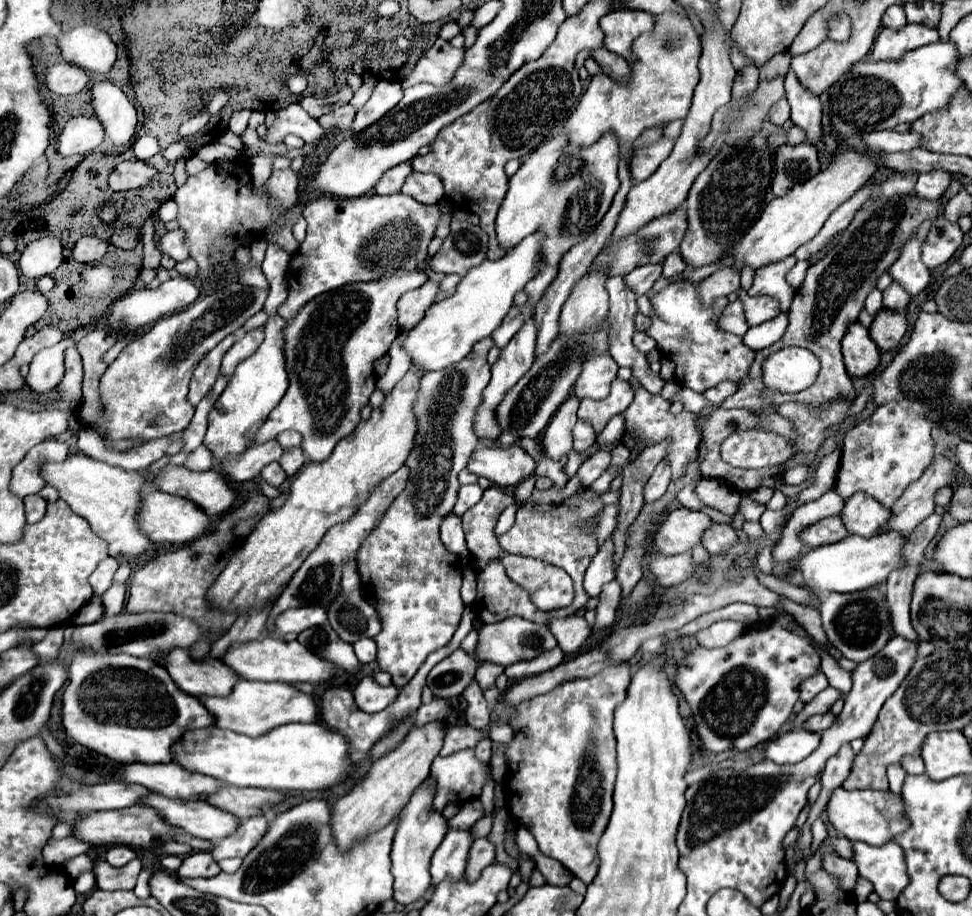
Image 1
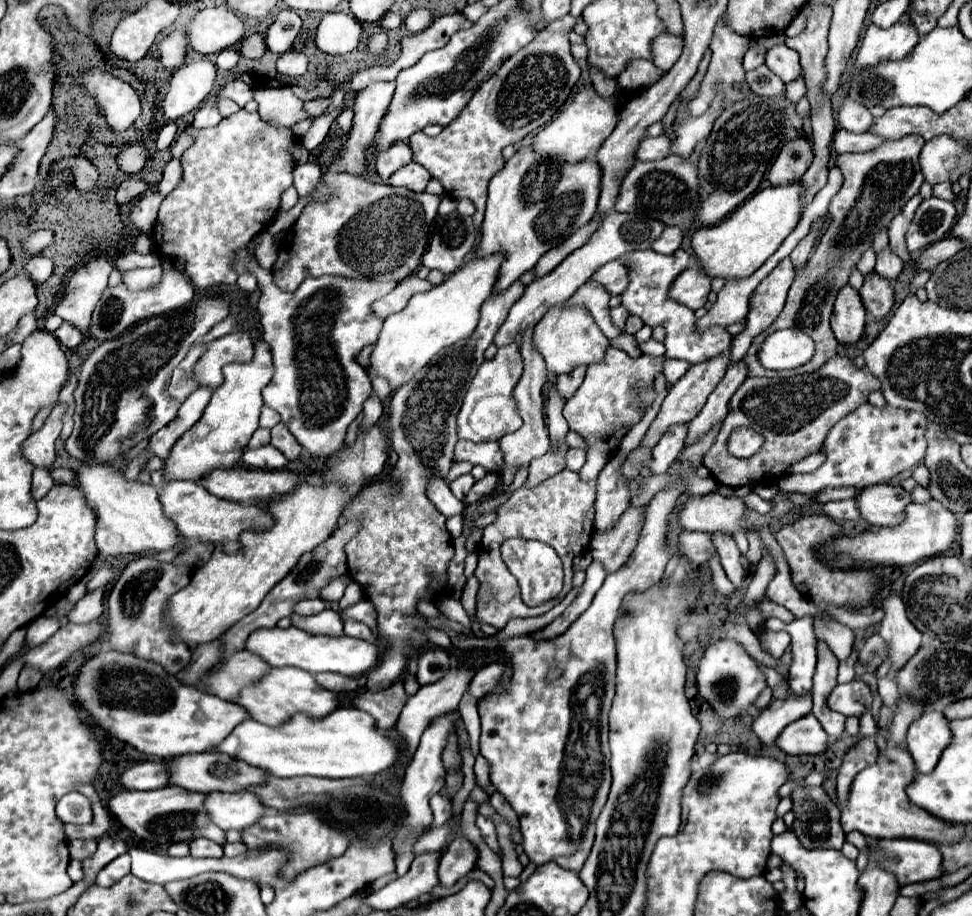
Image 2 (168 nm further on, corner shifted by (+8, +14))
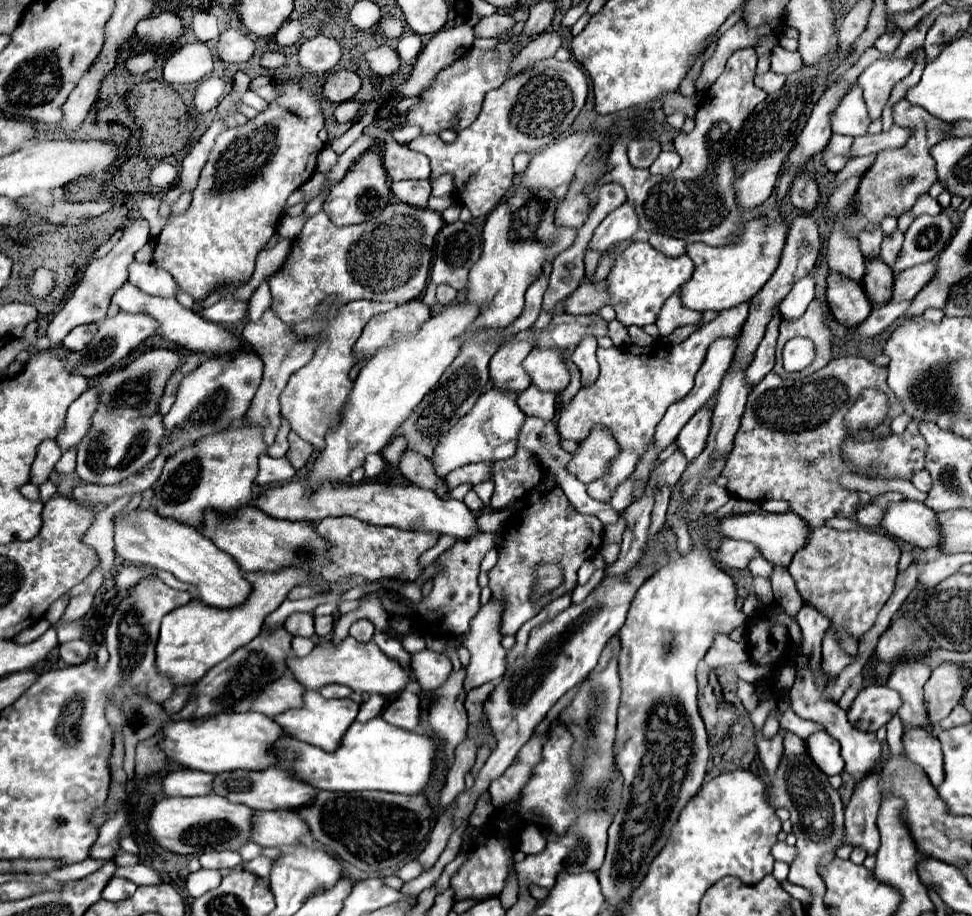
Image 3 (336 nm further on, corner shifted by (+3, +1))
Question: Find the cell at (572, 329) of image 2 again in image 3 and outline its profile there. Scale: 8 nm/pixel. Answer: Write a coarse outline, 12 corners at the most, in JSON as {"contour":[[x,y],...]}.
{"contour":[[562,348],[532,350],[524,368],[540,390],[562,392],[570,370]]}

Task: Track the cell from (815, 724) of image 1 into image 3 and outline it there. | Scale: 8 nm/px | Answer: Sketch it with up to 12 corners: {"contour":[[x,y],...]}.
{"contour":[[884,684],[866,686],[848,708],[862,732],[882,728],[900,706]]}

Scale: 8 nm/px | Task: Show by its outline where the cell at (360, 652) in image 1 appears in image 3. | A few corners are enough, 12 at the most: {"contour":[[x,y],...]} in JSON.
{"contour":[[368,620],[350,626],[350,636],[358,642],[370,642],[374,626]]}

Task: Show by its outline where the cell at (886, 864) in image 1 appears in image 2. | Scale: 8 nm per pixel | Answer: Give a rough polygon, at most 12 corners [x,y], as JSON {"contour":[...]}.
{"contour":[[879,839],[901,885],[941,879],[943,857],[917,839]]}

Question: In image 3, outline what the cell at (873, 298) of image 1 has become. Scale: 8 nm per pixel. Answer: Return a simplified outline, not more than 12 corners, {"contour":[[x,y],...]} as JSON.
{"contour":[[864,230],[860,250],[866,260],[880,258],[882,230]]}

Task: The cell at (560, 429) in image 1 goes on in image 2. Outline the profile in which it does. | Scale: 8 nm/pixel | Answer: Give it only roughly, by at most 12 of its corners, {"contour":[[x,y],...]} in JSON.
{"contour":[[585,365],[557,377],[557,389],[565,399],[583,383]]}

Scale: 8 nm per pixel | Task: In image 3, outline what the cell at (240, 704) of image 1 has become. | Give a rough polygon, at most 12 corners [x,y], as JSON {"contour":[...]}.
{"contour":[[306,690],[272,720],[288,738],[336,750],[358,704]]}

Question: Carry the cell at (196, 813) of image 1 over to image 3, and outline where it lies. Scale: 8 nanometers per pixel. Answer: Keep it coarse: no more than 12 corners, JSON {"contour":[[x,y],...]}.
{"contour":[[256,810],[250,840],[294,846],[308,826],[294,810]]}

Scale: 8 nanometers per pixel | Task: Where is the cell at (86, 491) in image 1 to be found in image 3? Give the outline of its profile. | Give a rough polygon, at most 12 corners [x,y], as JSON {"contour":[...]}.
{"contour":[[154,508],[114,516],[116,554],[168,570],[232,608],[250,594],[234,558]]}

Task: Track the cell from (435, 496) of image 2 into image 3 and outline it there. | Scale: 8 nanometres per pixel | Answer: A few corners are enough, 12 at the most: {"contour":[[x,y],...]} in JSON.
{"contour":[[404,452],[398,470],[420,488],[448,498],[430,460]]}

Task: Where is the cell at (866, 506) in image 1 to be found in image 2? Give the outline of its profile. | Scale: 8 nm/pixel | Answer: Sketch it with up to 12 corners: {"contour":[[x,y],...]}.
{"contour":[[881,483],[857,495],[861,517],[875,527],[903,521],[913,497]]}

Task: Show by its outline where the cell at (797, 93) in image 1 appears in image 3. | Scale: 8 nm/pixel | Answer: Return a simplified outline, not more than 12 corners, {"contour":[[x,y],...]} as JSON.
{"contour":[[776,46],[772,50],[772,72],[788,76],[800,72],[798,52]]}

